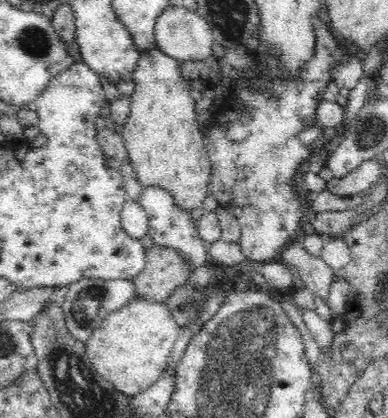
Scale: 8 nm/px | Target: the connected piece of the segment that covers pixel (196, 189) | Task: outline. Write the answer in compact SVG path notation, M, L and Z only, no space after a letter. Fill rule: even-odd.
M151 46L146 52L140 53L139 61L136 63L131 79L135 82L135 90L130 96L129 117L127 117L128 121L125 123L121 134L124 144L126 145L126 150L128 151L130 165L135 168L135 173L137 174L137 178L139 178L139 182L141 182L141 187L159 186L159 188L165 189L165 191L168 191L171 196L173 196L175 204L183 210L191 211L201 206L203 200L207 197L207 181L209 181L209 177L212 175L212 163L209 157L207 157L206 145L204 144L204 139L200 132L201 130L195 122L196 101L193 100L193 97L189 94L191 93L190 82L181 74L180 62L174 57L167 55L163 50L159 50L157 46Z

